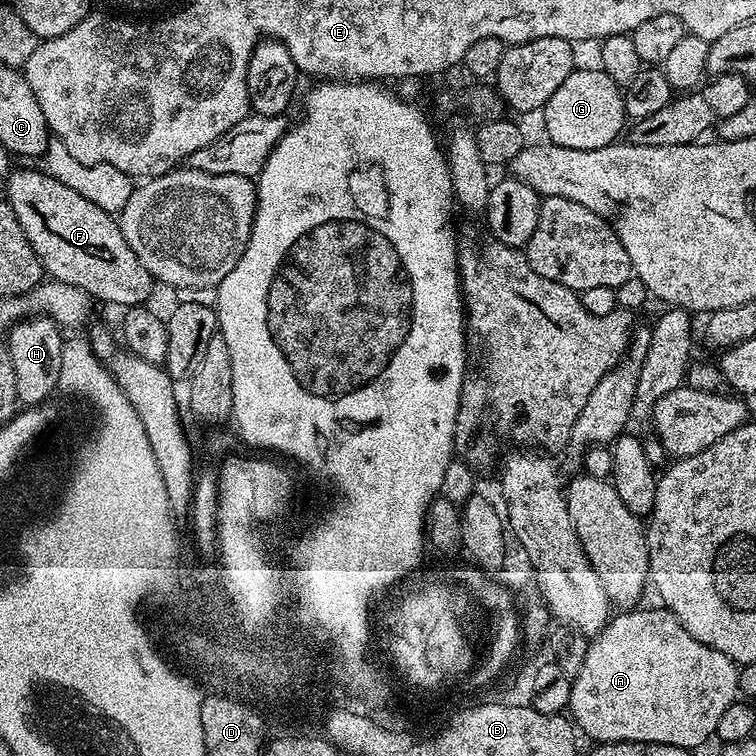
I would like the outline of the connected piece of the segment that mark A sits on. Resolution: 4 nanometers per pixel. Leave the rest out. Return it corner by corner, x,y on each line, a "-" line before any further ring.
640,606
635,610
624,610
616,614
620,616
613,615
609,619
608,625
596,636
591,637
586,650
585,661
582,662
582,668
576,676
572,677
572,689
570,690
570,702
567,711
570,713
575,727
583,735
585,732
592,739
592,742
602,744
609,744
610,742
658,742
666,746
699,749
699,744
706,743
708,739
711,741
715,737
716,727
722,718
722,714
726,714
726,710
730,710
730,706
737,703
740,690
738,686
738,678
740,677
738,665
730,658
726,658
726,654
722,654
718,650
698,642
698,638
686,634
682,622
678,622
678,618
673,612
669,612
667,608
663,606
655,606
656,608
644,607

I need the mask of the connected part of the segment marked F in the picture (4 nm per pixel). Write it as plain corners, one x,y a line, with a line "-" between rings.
16,168
8,173
6,202
14,210
14,218
18,218
18,226
22,226
22,234
26,234
38,254
45,273
63,284
78,286
96,302
143,305
152,292
154,279
127,245
119,219
37,168

